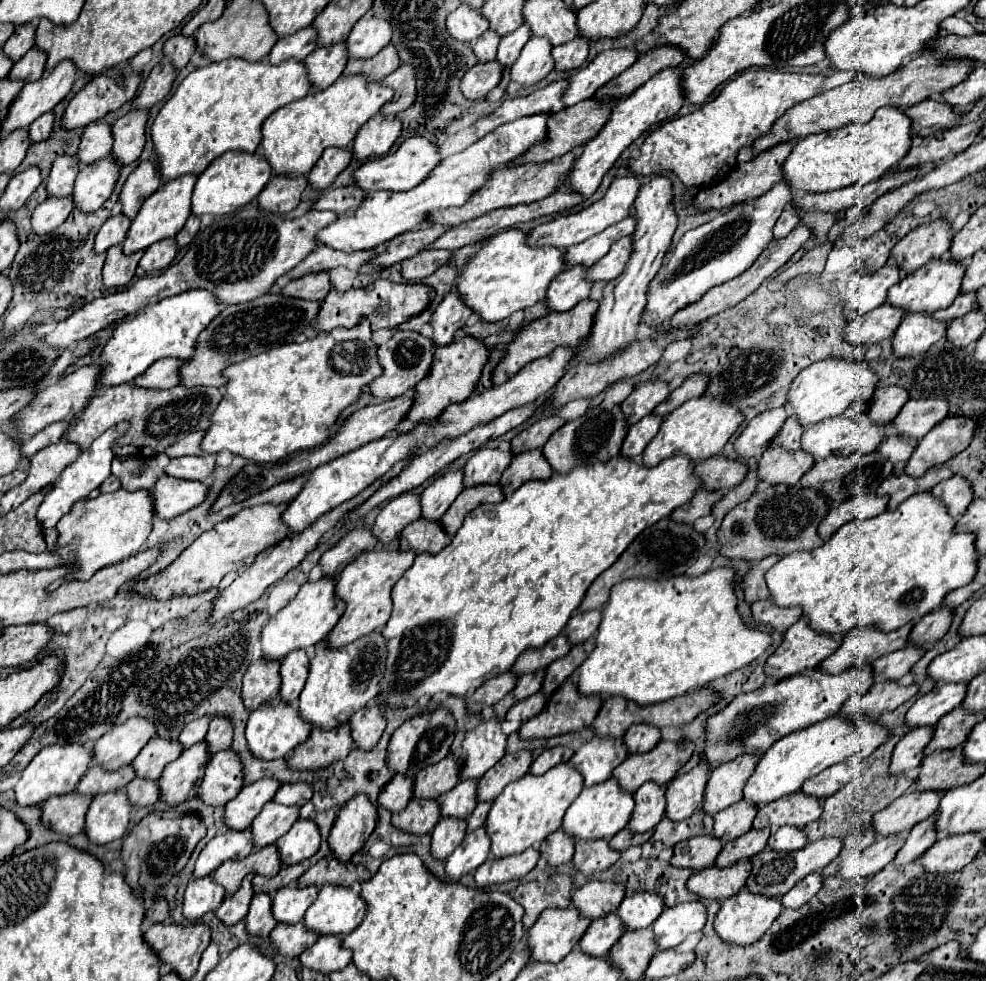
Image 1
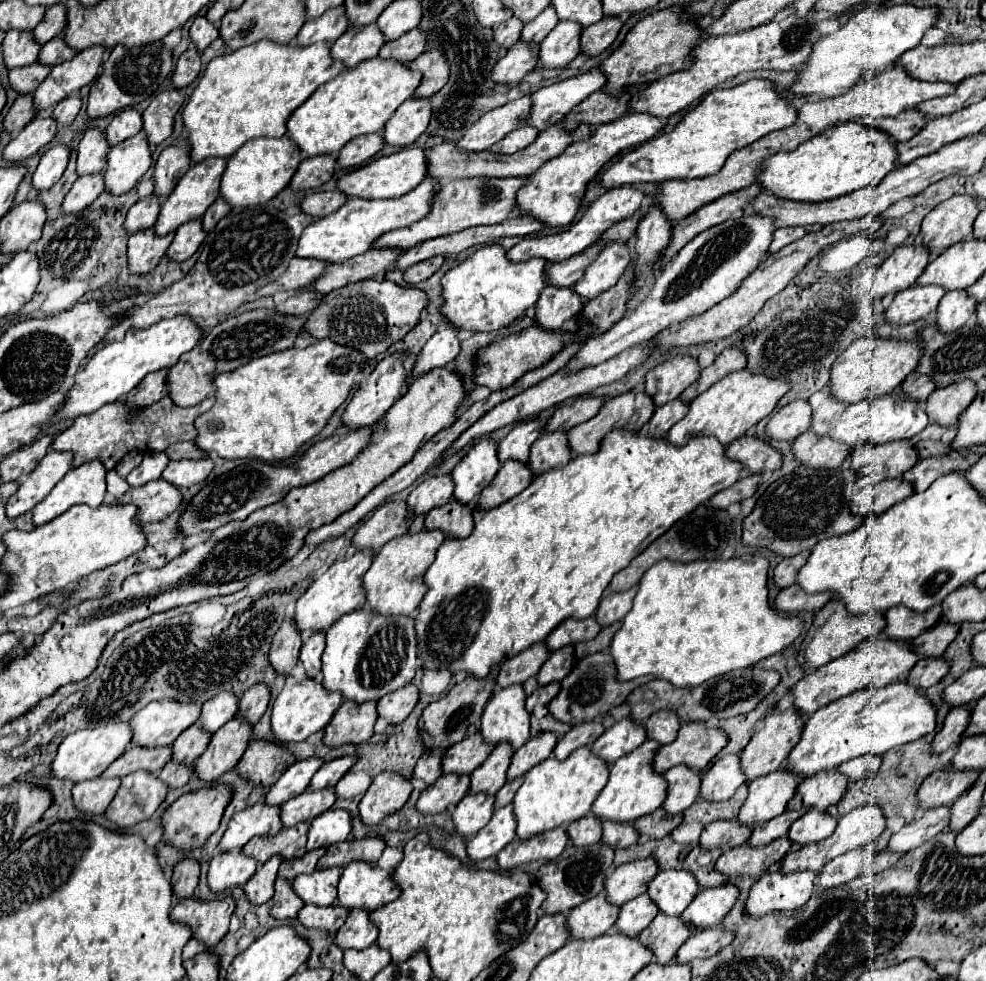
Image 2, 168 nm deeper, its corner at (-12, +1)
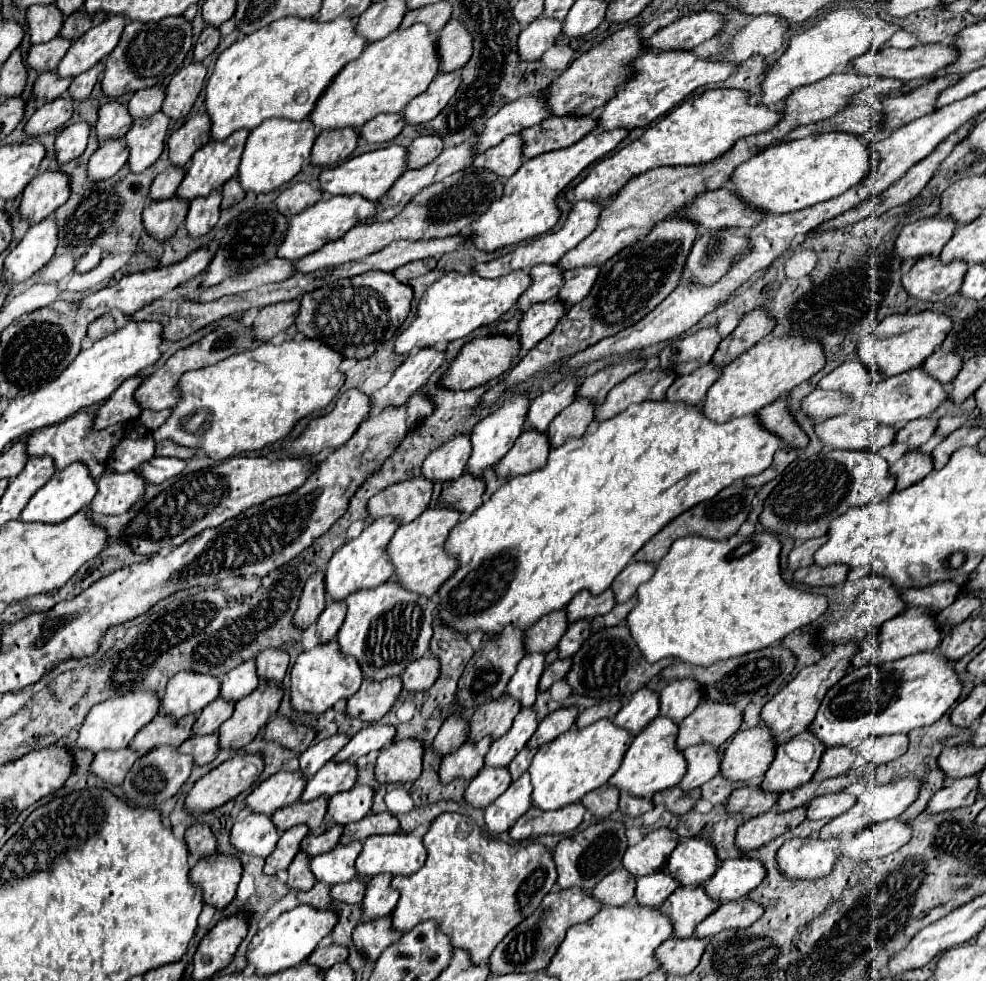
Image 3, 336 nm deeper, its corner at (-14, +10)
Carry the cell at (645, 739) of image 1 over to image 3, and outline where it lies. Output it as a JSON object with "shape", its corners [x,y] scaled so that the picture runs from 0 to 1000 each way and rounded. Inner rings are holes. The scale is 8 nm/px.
{"shape":[[[701,690],[693,694],[681,694],[670,702],[670,729],[693,735],[707,723],[711,713],[713,702],[709,694],[703,694]]]}

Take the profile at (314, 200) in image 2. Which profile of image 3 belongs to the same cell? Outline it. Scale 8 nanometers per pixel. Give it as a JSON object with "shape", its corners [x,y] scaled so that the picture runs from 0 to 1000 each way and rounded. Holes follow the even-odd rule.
{"shape":[[[299,187],[297,191],[287,193],[285,199],[277,205],[277,209],[283,217],[287,217],[289,221],[295,221],[319,209],[326,201],[328,197],[324,193],[317,193],[313,187]]]}

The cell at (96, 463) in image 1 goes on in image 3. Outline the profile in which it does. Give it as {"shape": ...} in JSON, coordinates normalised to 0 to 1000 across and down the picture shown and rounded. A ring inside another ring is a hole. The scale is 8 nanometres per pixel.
{"shape":[[[74,472],[68,478],[64,478],[62,482],[54,484],[25,515],[25,519],[21,521],[19,529],[25,533],[62,533],[68,531],[70,527],[74,527],[78,521],[82,521],[84,517],[88,517],[94,507],[98,503],[96,490],[90,484],[90,478],[84,472]]]}

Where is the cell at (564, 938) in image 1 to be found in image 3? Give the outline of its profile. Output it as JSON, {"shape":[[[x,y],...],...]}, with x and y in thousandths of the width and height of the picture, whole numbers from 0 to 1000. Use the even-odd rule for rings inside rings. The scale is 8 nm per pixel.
{"shape":[[[628,884],[620,888],[620,892],[612,894],[612,898],[608,898],[608,902],[599,910],[612,923],[636,923],[636,918],[640,918],[644,912],[644,894],[640,894],[636,886]]]}

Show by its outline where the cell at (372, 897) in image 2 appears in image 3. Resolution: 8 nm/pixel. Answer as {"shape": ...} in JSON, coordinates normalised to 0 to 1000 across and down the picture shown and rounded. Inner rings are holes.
{"shape":[[[397,849],[380,851],[368,857],[368,867],[362,876],[362,892],[376,896],[384,890],[417,892],[433,876],[429,855],[419,849]]]}

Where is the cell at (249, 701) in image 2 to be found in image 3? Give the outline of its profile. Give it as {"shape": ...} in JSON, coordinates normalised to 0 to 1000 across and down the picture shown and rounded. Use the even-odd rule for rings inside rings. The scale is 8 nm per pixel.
{"shape":[[[271,660],[261,670],[261,688],[265,694],[287,694],[293,680],[293,666]]]}

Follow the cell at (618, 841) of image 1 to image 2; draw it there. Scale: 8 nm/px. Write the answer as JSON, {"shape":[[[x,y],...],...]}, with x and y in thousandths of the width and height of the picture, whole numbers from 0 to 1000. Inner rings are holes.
{"shape":[[[664,826],[662,830],[656,830],[654,834],[648,834],[642,842],[650,852],[656,854],[674,854],[681,850],[683,844],[687,844],[691,838],[691,830],[687,832],[678,832],[674,826]]]}

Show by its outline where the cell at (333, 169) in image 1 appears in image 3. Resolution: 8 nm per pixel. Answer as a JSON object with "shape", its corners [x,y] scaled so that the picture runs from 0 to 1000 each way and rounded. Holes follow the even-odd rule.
{"shape":[[[386,115],[384,119],[368,127],[364,136],[372,146],[390,146],[399,144],[409,129],[411,129],[409,115]]]}

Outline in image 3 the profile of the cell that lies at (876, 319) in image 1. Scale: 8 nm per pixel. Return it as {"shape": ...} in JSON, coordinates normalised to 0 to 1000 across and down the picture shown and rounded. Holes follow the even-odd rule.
{"shape":[[[932,262],[916,280],[916,293],[928,305],[954,307],[975,295],[981,274],[979,266],[956,268],[952,262]]]}

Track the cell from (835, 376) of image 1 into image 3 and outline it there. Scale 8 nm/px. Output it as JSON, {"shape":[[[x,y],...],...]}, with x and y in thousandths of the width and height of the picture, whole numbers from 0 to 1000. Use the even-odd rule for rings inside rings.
{"shape":[[[930,317],[930,319],[908,319],[898,323],[889,337],[881,344],[873,344],[867,362],[879,374],[887,374],[896,382],[912,382],[924,374],[934,372],[960,344],[965,337],[965,323],[950,317]]]}

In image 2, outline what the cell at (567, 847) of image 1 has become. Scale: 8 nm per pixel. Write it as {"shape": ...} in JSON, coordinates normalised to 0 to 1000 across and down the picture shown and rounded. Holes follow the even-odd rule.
{"shape":[[[595,830],[593,834],[587,834],[575,842],[575,852],[585,864],[605,860],[610,856],[610,838],[601,830]]]}

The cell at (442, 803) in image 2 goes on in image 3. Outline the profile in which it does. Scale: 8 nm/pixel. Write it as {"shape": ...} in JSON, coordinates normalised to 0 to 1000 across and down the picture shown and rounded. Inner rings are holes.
{"shape":[[[490,751],[484,757],[472,755],[466,764],[451,770],[445,784],[447,796],[455,798],[463,792],[470,792],[476,796],[478,792],[482,792],[490,784],[490,772],[494,770],[496,759],[498,759],[498,751]]]}

